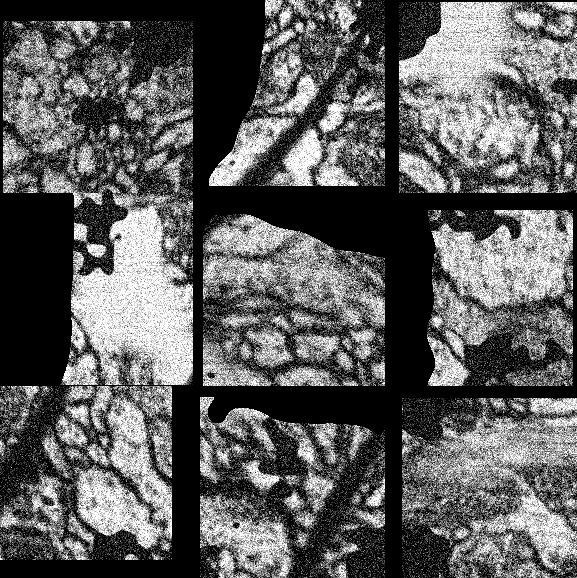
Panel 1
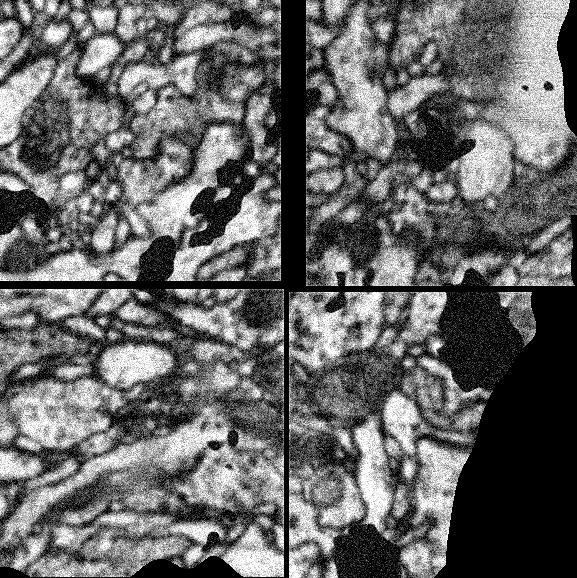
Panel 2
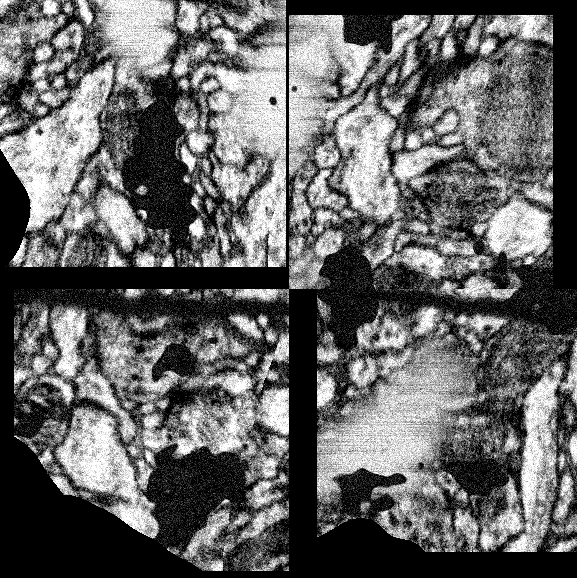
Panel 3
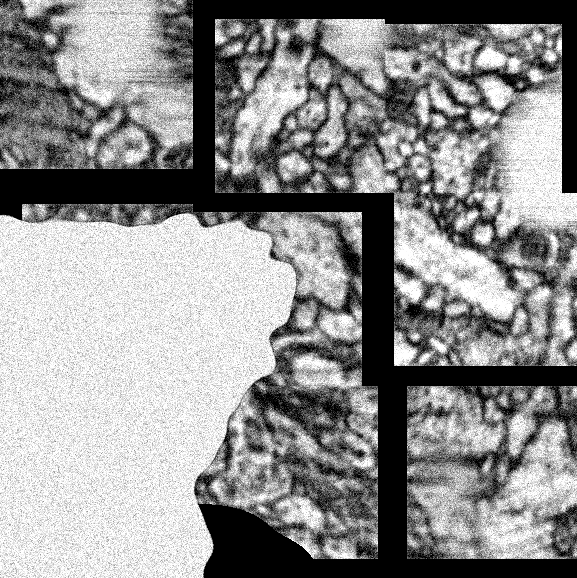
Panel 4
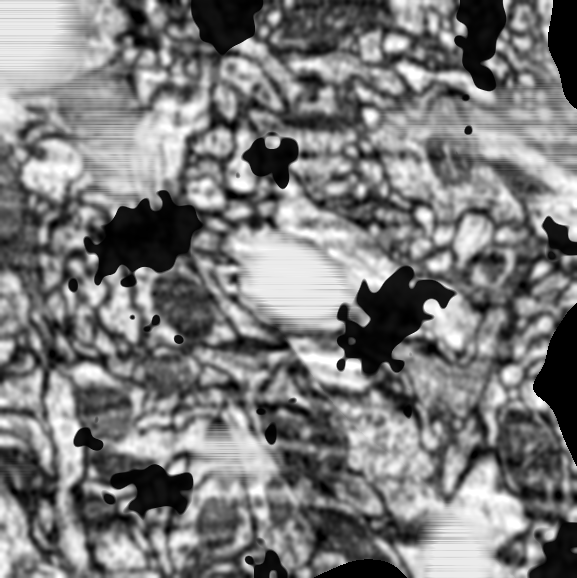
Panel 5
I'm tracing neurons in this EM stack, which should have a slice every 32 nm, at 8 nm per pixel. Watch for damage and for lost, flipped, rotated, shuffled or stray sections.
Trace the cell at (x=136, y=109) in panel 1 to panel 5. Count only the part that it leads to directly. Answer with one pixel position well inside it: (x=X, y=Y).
(x=425, y=218)

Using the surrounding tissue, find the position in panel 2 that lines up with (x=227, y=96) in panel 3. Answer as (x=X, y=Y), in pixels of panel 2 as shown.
(x=153, y=93)

